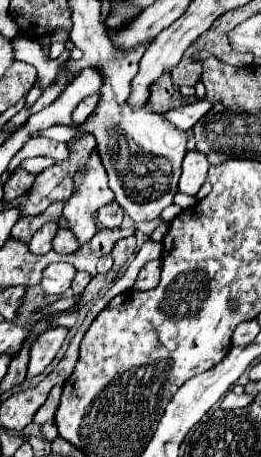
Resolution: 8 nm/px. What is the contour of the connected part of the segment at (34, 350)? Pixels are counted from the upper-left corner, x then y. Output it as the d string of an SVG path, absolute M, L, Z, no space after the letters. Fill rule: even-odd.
M49 328L31 342L29 364L27 364L27 380L41 374L53 362L53 358L57 354L57 350L61 348L65 336L67 336L67 328Z

